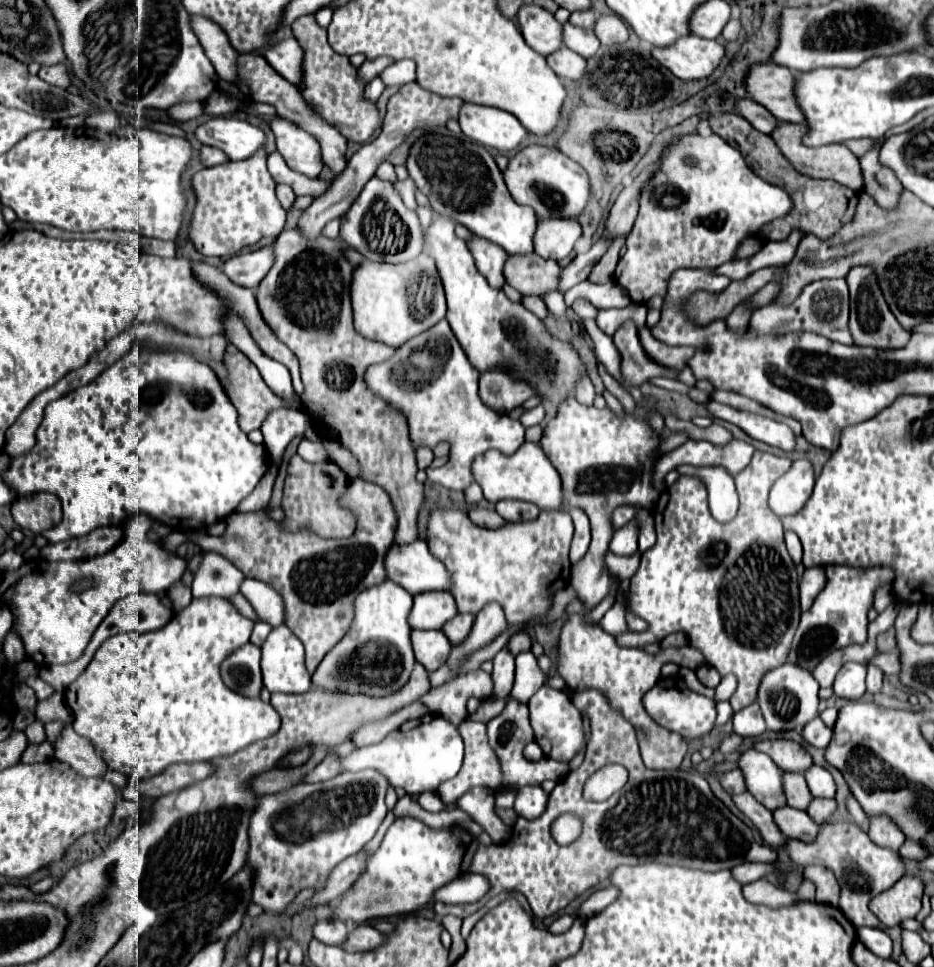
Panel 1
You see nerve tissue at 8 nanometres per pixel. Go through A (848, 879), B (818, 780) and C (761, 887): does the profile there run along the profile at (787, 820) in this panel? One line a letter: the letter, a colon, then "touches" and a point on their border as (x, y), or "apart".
A: touches (805, 841)
B: apart
C: apart

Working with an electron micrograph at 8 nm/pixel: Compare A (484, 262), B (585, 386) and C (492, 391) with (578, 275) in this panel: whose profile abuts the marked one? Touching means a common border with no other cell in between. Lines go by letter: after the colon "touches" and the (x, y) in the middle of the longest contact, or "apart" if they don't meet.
A: apart
B: apart
C: apart

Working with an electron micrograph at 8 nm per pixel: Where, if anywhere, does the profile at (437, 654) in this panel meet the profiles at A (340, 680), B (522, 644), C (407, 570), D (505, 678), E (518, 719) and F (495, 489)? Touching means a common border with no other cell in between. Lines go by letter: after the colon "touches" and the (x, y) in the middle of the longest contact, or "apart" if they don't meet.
A: touches (412, 646)
B: apart
C: apart
D: apart
E: apart
F: apart

